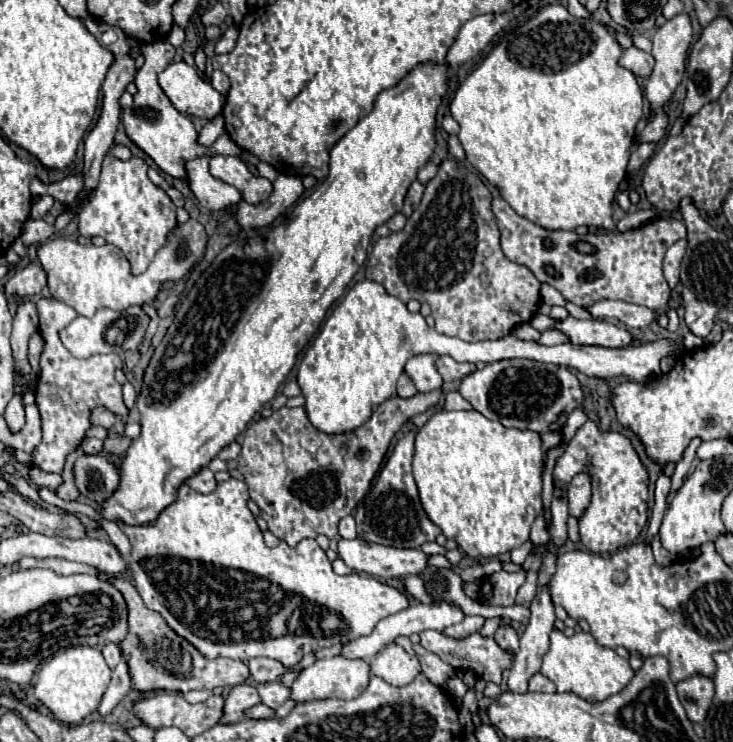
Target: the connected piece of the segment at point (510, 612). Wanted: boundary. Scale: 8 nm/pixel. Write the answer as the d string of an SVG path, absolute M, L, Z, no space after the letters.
M424 568L420 574L404 576L402 584L404 584L406 594L410 594L414 600L418 600L418 602L422 602L422 604L442 602L442 600L444 600L444 602L448 602L448 604L452 604L452 606L460 608L466 616L476 614L476 616L484 616L484 618L504 618L504 620L516 620L516 622L522 622L522 624L526 624L526 620L530 618L530 610L528 610L528 608L524 608L524 606L518 606L518 604L508 606L508 608L504 608L504 606L486 606L486 604L482 604L482 602L478 602L478 600L468 598L468 596L464 594L464 582L460 580L460 576L458 576L454 570Z

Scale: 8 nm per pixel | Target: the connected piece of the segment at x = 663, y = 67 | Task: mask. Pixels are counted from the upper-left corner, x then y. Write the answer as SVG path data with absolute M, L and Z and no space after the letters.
M678 14L672 20L668 20L664 26L660 26L652 38L652 56L656 60L654 70L648 78L646 84L646 100L650 102L650 110L656 112L658 108L662 108L674 94L674 90L678 88L684 70L686 70L686 56L688 56L688 48L692 42L692 26L690 26L690 18L686 14Z

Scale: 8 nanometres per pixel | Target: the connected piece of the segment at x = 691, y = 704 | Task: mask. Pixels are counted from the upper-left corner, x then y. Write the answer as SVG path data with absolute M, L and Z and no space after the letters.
M696 674L676 682L676 692L688 718L692 722L702 722L708 712L710 700L714 698L714 682L702 674Z

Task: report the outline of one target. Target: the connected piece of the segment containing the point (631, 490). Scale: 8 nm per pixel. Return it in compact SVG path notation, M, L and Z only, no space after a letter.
M586 420L582 428L568 442L564 454L554 466L554 486L566 488L566 478L590 468L592 500L578 518L580 542L590 552L616 552L620 546L632 544L642 532L649 518L648 473L642 466L630 440L618 432L602 432L594 420Z

